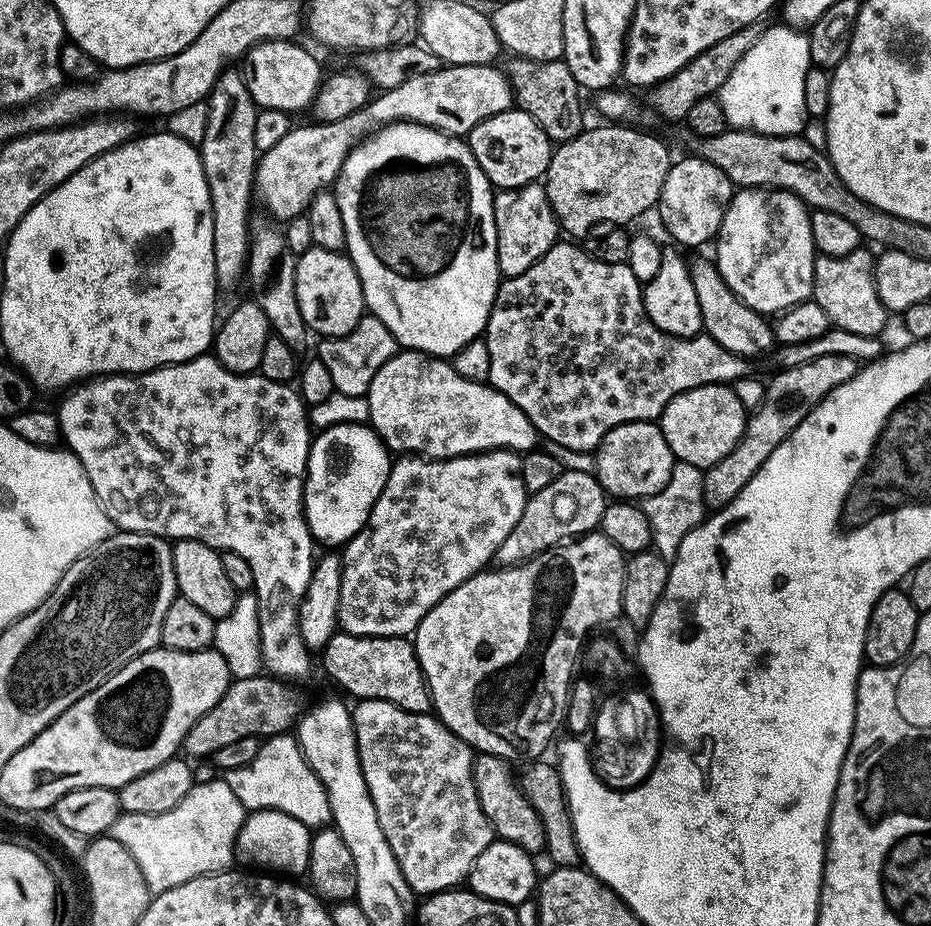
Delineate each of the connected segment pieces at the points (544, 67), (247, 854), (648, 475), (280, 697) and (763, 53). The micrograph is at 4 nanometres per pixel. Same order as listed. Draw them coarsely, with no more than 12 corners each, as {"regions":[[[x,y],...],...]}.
{"regions":[[[509,59],[515,103],[549,140],[585,131],[582,89],[559,60]],[[276,809],[236,830],[241,865],[288,878],[308,870],[312,832]],[[659,423],[610,430],[594,475],[609,497],[640,502],[677,458]],[[233,679],[190,726],[188,758],[238,738],[287,733],[302,715],[291,683]],[[777,22],[730,70],[728,128],[805,130],[801,29]]]}

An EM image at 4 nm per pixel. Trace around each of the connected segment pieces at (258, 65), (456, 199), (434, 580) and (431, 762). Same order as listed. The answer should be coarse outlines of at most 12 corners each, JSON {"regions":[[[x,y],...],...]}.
{"regions":[[[292,40],[249,50],[257,109],[297,114],[320,88],[319,62]],[[409,120],[336,175],[401,349],[451,358],[502,283],[467,139]],[[521,453],[404,454],[342,548],[338,624],[415,633],[496,555]],[[351,709],[386,842],[416,894],[494,839],[473,748],[435,715]]]}

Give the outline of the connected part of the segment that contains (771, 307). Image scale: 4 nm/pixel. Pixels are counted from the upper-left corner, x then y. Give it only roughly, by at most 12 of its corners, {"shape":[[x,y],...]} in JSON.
{"shape":[[740,188],[714,263],[761,316],[811,297],[808,205]]}

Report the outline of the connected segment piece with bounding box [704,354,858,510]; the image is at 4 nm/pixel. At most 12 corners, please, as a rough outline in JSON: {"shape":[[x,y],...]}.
{"shape":[[842,354],[777,371],[738,446],[704,472],[725,508],[858,361]]}

